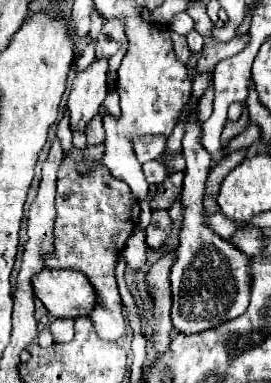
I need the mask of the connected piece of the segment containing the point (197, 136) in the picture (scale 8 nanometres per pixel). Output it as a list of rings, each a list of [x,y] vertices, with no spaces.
[[[193,114],[185,124],[183,136],[183,156],[185,156],[185,180],[183,180],[183,224],[177,246],[177,260],[171,268],[171,290],[173,308],[171,322],[181,334],[197,334],[219,326],[227,320],[241,316],[249,306],[249,262],[251,258],[239,252],[231,242],[217,236],[205,226],[203,190],[209,176],[211,156],[201,144],[201,124],[197,124],[197,114]]]

